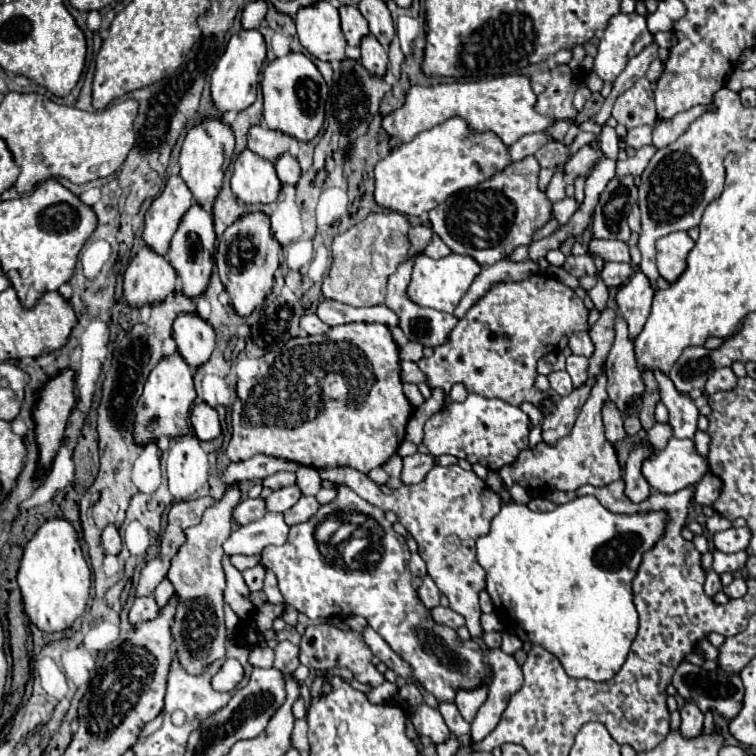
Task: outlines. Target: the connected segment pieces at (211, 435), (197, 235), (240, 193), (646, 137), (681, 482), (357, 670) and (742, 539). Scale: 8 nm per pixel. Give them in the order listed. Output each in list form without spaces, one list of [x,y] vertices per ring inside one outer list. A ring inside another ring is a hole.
[[[199,403],[199,405],[193,407],[193,411],[191,411],[191,425],[193,425],[195,437],[199,441],[211,441],[211,439],[215,439],[221,433],[219,415],[207,403]]]
[[[191,205],[191,209],[185,213],[177,233],[171,239],[169,253],[165,255],[169,259],[169,263],[173,263],[173,269],[177,271],[177,277],[181,279],[183,295],[195,299],[207,289],[209,279],[211,279],[211,269],[213,269],[213,255],[215,255],[213,213],[199,205]]]
[[[245,149],[235,161],[231,191],[239,201],[247,205],[273,203],[281,191],[281,181],[275,173],[275,165],[267,159],[261,159],[253,151]]]
[[[641,125],[641,127],[635,127],[635,129],[629,129],[627,137],[619,141],[621,147],[643,147],[643,145],[651,145],[651,133],[653,133],[653,127],[649,125]]]
[[[671,437],[665,449],[661,449],[657,455],[649,457],[643,463],[643,477],[659,493],[677,493],[677,491],[681,491],[681,489],[685,489],[689,485],[697,485],[705,473],[709,473],[709,463],[707,463],[705,457],[701,457],[697,453],[693,439]]]
[[[317,623],[317,625],[311,625],[307,627],[303,639],[301,639],[301,663],[307,665],[309,669],[317,669],[317,671],[331,671],[335,667],[347,667],[353,677],[369,687],[377,687],[385,681],[385,677],[371,665],[371,651],[369,647],[365,645],[363,641],[363,635],[359,631],[343,631],[343,629],[337,629],[333,625],[327,625],[327,623]]]
[[[731,527],[731,529],[727,529],[727,531],[715,533],[713,543],[715,543],[715,549],[719,549],[719,551],[723,551],[723,553],[737,553],[737,551],[747,549],[749,539],[751,539],[749,527],[741,527],[741,529]]]

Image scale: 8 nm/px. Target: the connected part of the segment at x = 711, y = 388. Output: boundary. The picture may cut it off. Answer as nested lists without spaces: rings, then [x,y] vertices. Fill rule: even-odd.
[[[723,367],[723,369],[717,369],[717,371],[707,379],[705,391],[711,395],[711,393],[717,393],[717,391],[731,391],[735,385],[737,385],[737,377],[735,377],[735,373],[731,371],[731,367]]]

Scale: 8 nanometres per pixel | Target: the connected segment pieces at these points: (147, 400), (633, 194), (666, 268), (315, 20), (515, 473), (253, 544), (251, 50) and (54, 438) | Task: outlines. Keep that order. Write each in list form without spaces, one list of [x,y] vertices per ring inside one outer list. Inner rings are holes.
[[[175,353],[169,359],[161,359],[161,363],[151,371],[143,395],[137,401],[137,419],[133,425],[133,439],[137,443],[157,443],[161,435],[165,437],[179,437],[189,433],[189,411],[195,401],[195,389],[193,389],[193,377],[187,367],[187,363],[181,359],[179,353]]]
[[[631,175],[615,177],[601,193],[597,209],[593,213],[593,237],[595,239],[629,239],[627,215],[637,203],[637,187]]]
[[[685,231],[669,233],[669,235],[665,235],[665,237],[661,237],[661,239],[657,241],[657,269],[659,269],[661,277],[663,277],[667,283],[675,283],[675,281],[683,275],[683,271],[685,271],[685,267],[687,267],[685,259],[687,259],[689,251],[693,249],[693,245],[695,245],[695,241],[693,241]]]
[[[329,1],[303,7],[295,15],[301,45],[321,61],[343,61],[347,41],[339,25],[339,11]]]
[[[605,371],[597,375],[593,383],[593,391],[589,393],[589,399],[585,401],[575,427],[569,435],[557,441],[555,447],[549,447],[545,443],[539,443],[535,449],[525,449],[519,453],[517,461],[513,465],[505,465],[499,471],[499,477],[507,487],[513,483],[519,483],[527,491],[533,489],[559,489],[559,491],[577,491],[581,485],[593,485],[593,487],[603,487],[609,485],[617,479],[621,479],[621,467],[617,461],[617,455],[613,451],[613,445],[605,439],[603,435],[603,421],[601,421],[601,407],[607,399],[607,375]]]
[[[267,513],[265,517],[233,531],[223,549],[227,555],[257,555],[267,545],[283,545],[287,533],[289,525],[285,523],[283,513]]]
[[[245,31],[231,35],[223,57],[219,59],[213,75],[211,75],[211,99],[219,113],[227,111],[243,111],[255,103],[257,97],[257,75],[265,61],[265,39],[259,31]]]
[[[67,369],[59,377],[51,379],[39,391],[39,403],[35,405],[35,435],[39,443],[39,465],[49,469],[53,457],[61,445],[67,419],[75,407],[73,393],[73,371]]]

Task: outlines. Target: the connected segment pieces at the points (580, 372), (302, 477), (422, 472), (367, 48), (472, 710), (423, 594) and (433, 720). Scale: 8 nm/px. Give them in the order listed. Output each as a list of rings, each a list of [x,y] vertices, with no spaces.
[[[579,355],[567,357],[567,373],[571,375],[575,387],[581,387],[581,383],[585,383],[587,367],[589,367],[589,359],[587,357],[579,357]]]
[[[301,467],[297,469],[297,485],[301,487],[303,495],[317,495],[317,491],[321,489],[321,477],[317,471]]]
[[[423,453],[403,457],[403,483],[405,485],[421,483],[425,475],[435,467],[435,463],[437,463],[437,457],[423,455]]]
[[[367,35],[361,43],[361,65],[369,71],[369,75],[385,75],[387,51],[373,35]]]
[[[483,685],[481,689],[475,689],[475,691],[459,691],[455,697],[455,705],[457,705],[461,717],[467,723],[471,723],[485,699],[487,699],[487,685]]]
[[[423,577],[423,585],[419,587],[419,597],[425,603],[425,607],[429,607],[429,609],[439,605],[441,593],[439,593],[439,589],[437,589],[437,585],[435,585],[435,581],[431,577]]]
[[[421,703],[417,707],[413,707],[409,711],[411,721],[415,725],[415,729],[421,735],[431,737],[435,743],[445,743],[449,739],[449,731],[445,727],[445,723],[441,721],[441,713],[435,707],[429,707],[427,703]]]

